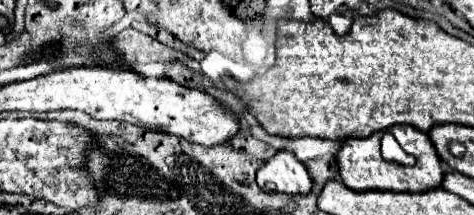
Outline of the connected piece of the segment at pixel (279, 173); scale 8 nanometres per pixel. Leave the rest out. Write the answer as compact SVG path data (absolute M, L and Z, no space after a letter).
M276 152L258 172L256 182L264 192L282 194L308 194L312 190L312 178L306 166L292 152Z

